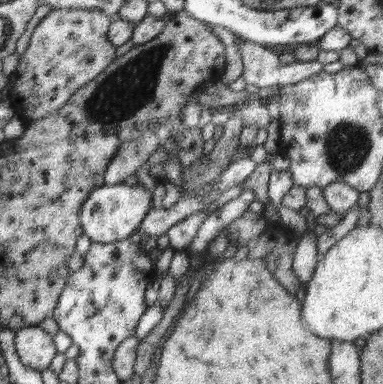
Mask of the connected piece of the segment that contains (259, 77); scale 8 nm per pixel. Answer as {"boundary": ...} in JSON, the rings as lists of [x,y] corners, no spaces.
{"boundary":[[[236,36],[236,46],[243,62],[246,84],[256,84],[259,88],[296,84],[321,71],[324,64],[316,61],[294,61],[285,65],[280,62],[279,50],[256,44]]]}

